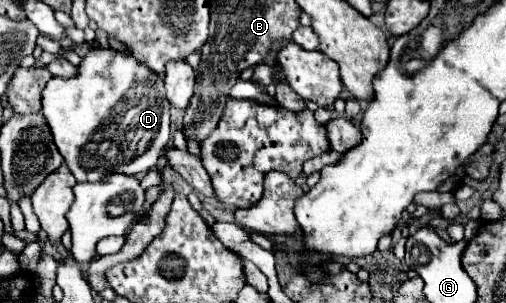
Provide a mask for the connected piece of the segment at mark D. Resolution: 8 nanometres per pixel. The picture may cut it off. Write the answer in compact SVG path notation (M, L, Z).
M114 49L88 51L78 69L80 73L72 79L52 77L42 93L42 115L72 175L78 181L100 181L112 171L136 175L154 169L170 141L170 105L164 97L160 75L144 69L132 55L122 55Z

